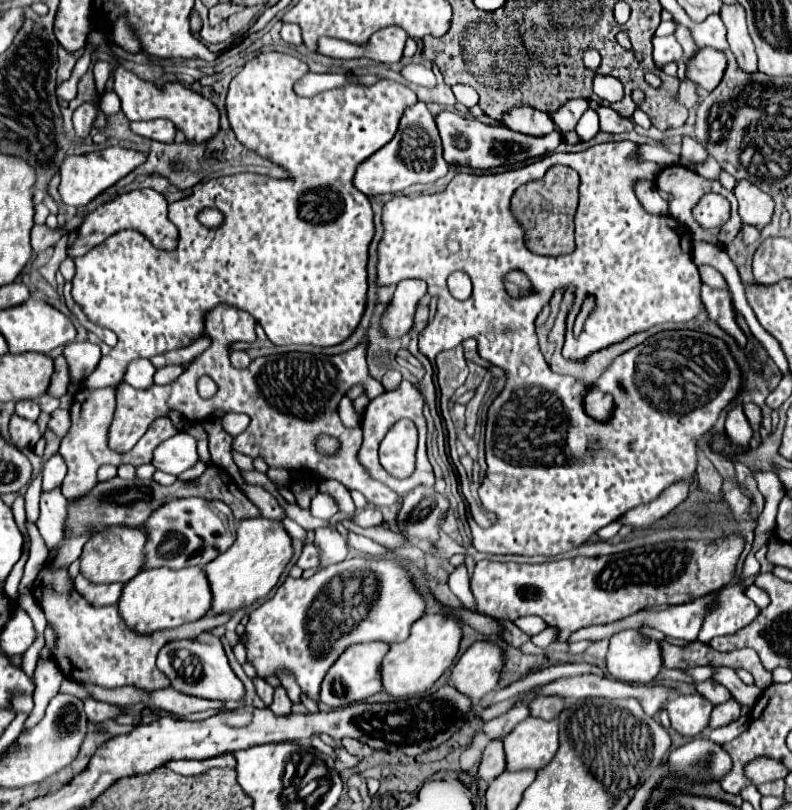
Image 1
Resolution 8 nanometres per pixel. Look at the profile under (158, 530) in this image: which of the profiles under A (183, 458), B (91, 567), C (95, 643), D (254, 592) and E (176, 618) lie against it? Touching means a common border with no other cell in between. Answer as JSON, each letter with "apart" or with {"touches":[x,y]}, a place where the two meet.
{"A":"apart","B":{"touches":[143,546]},"C":"apart","D":{"touches":[225,549]},"E":{"touches":[172,569]}}

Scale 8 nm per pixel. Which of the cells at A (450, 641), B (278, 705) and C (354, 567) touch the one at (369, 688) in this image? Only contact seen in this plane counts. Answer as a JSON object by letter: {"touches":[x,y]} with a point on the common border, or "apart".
{"A":{"touches":[380,668]},"B":"apart","C":{"touches":[342,653]}}

